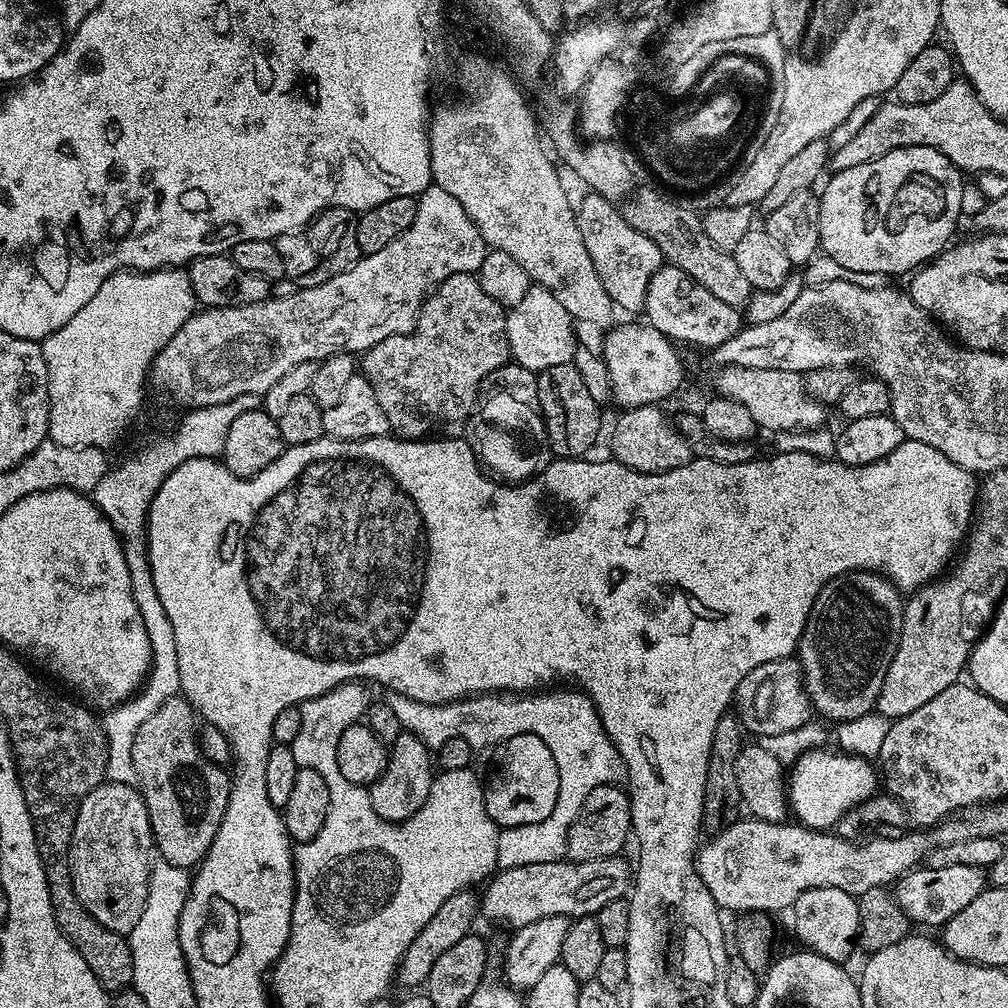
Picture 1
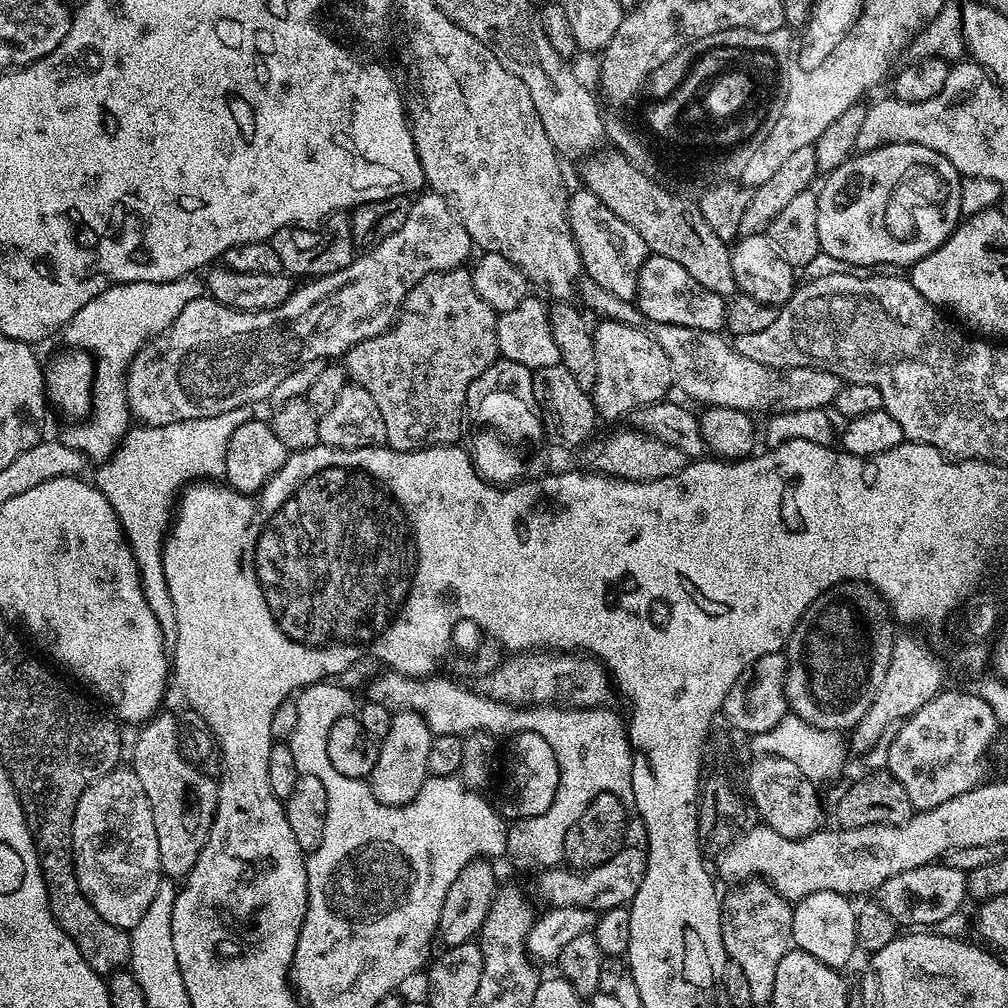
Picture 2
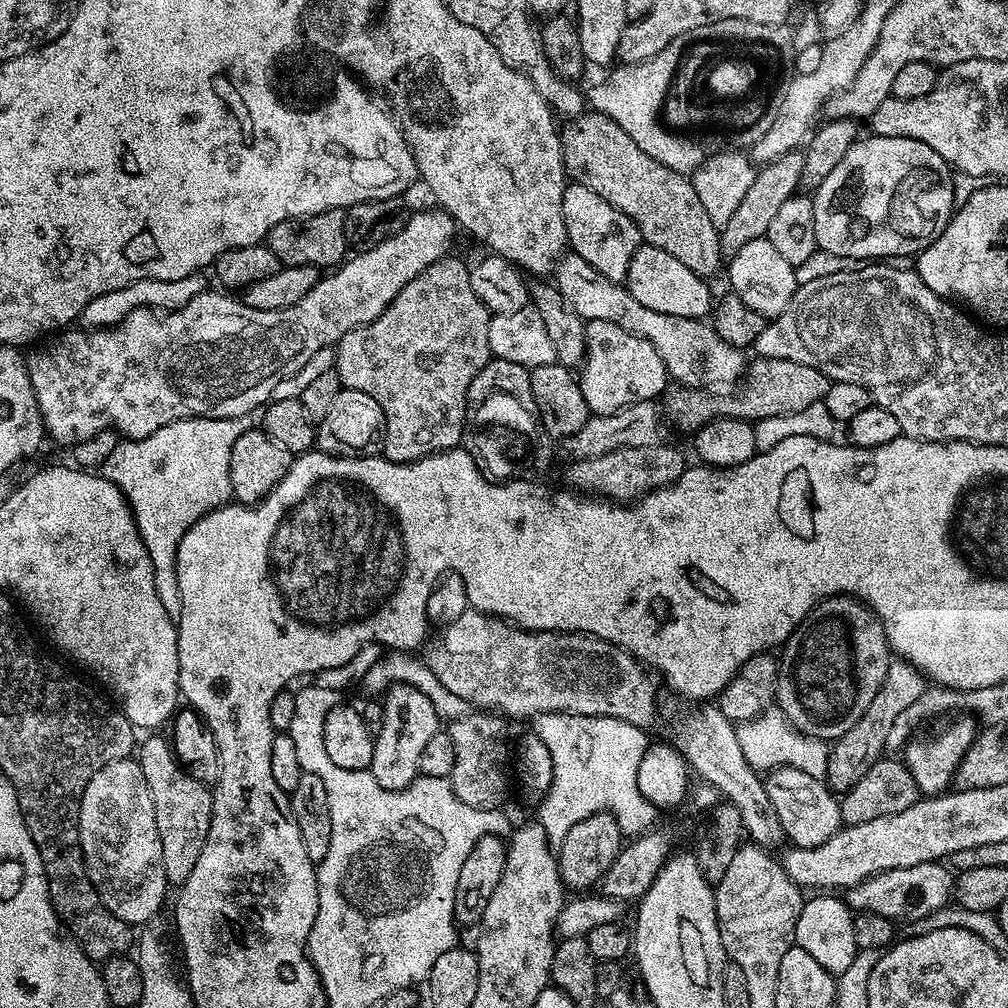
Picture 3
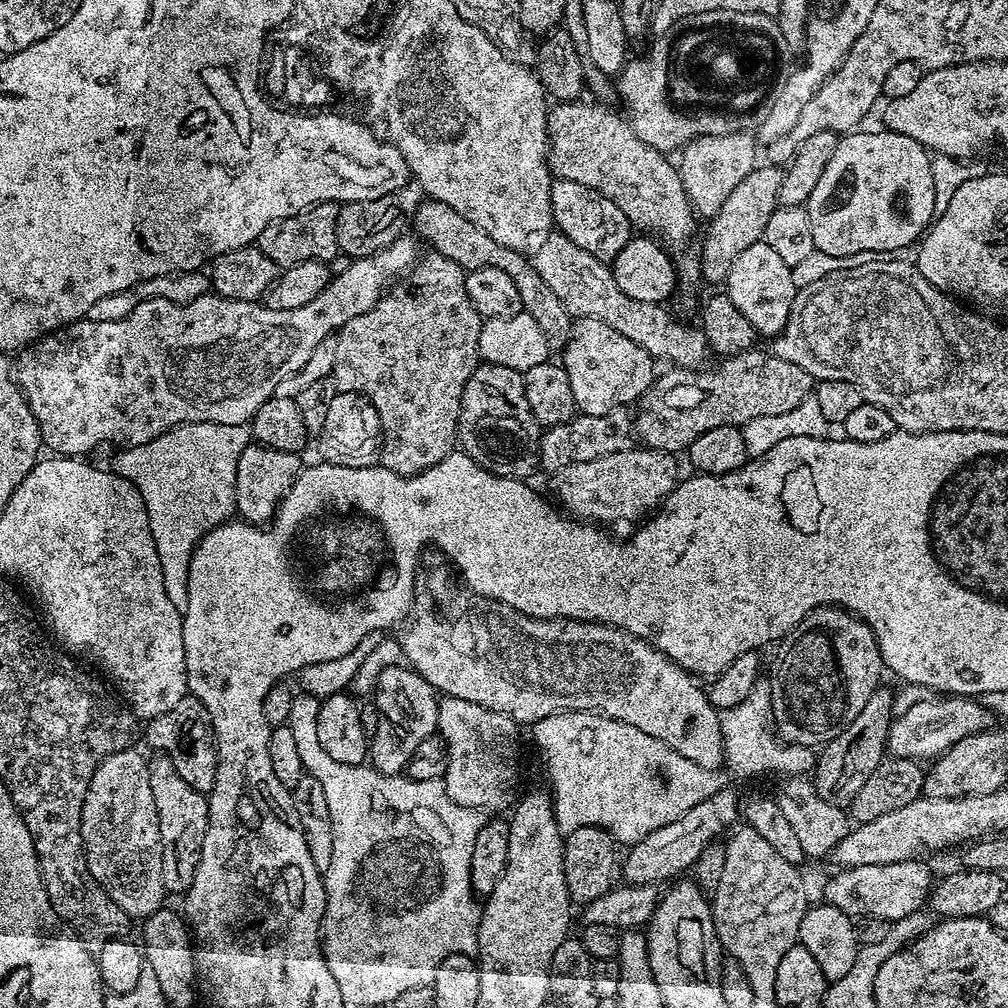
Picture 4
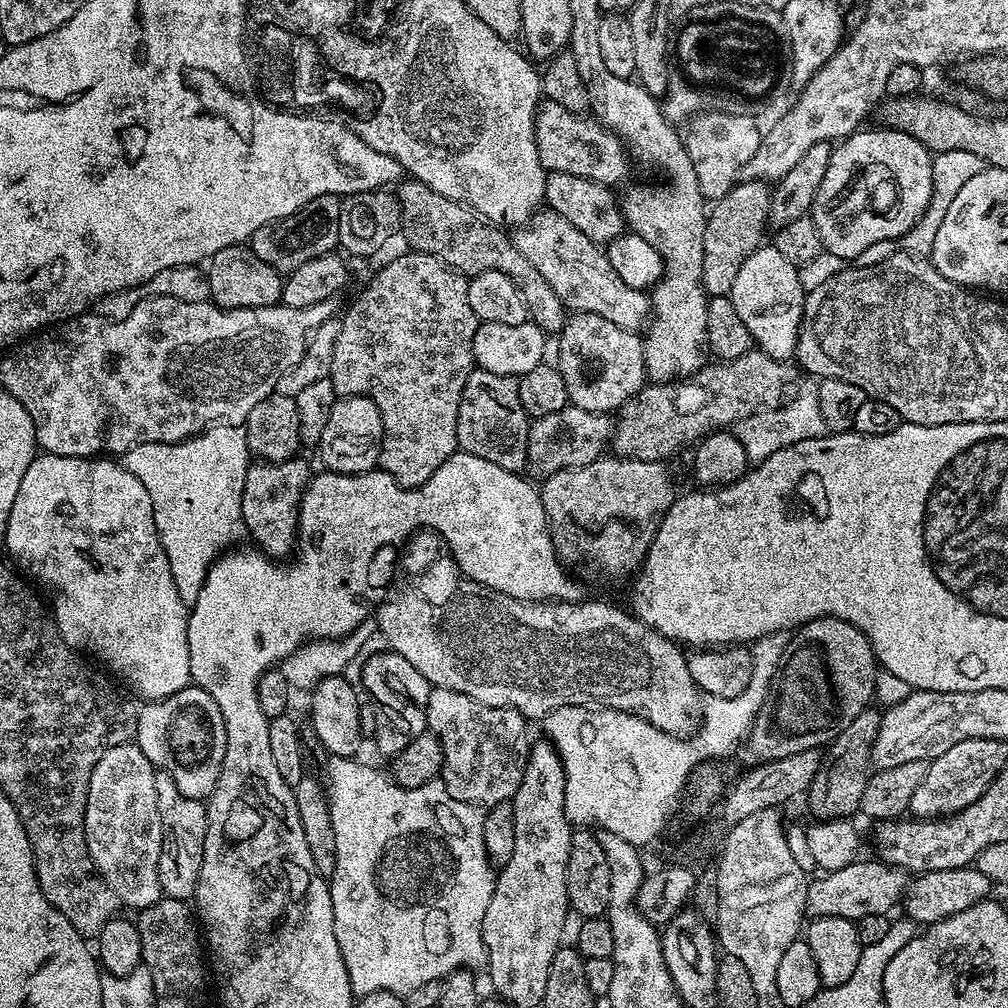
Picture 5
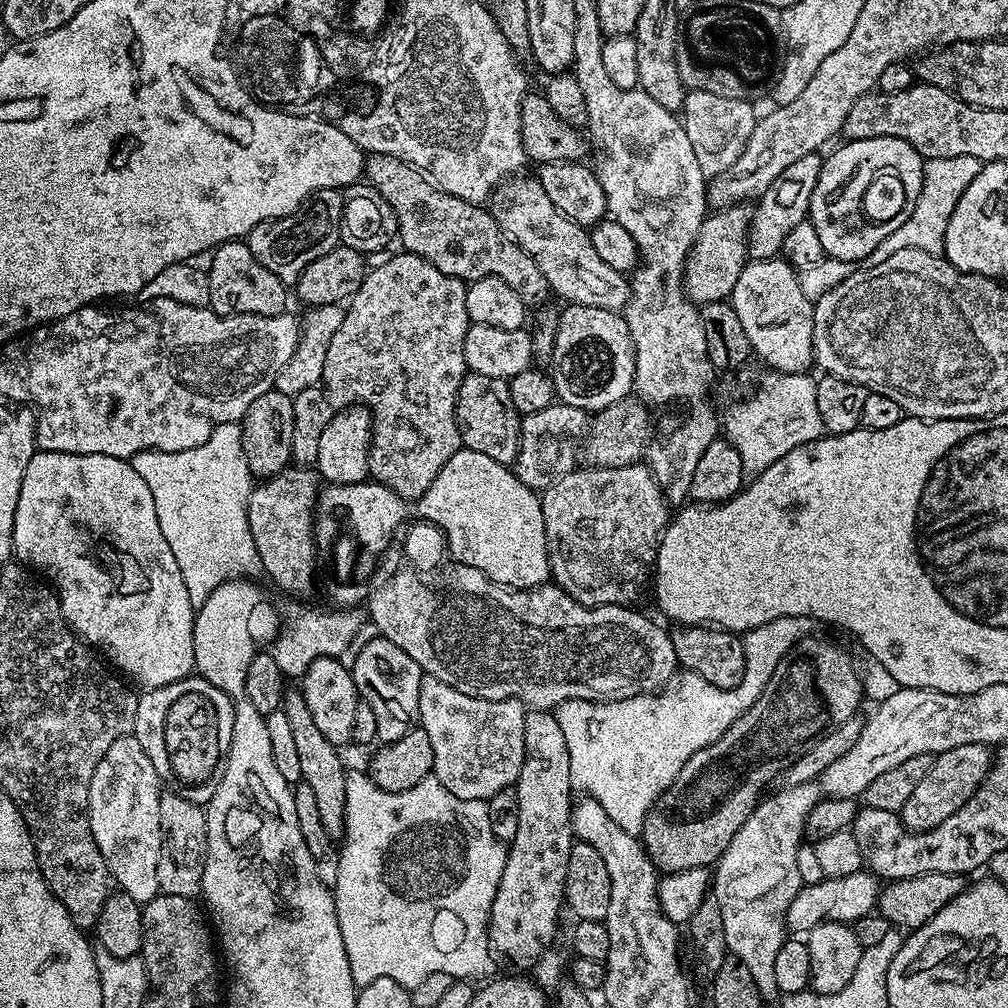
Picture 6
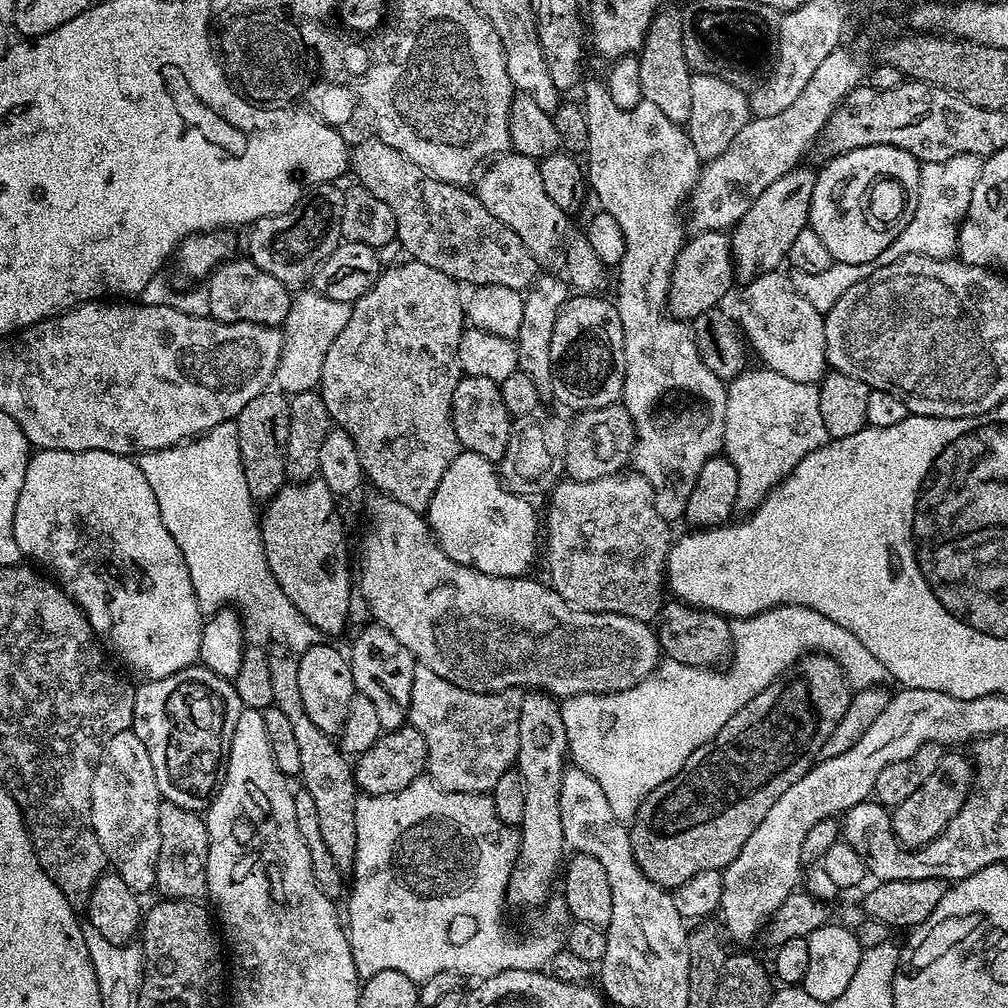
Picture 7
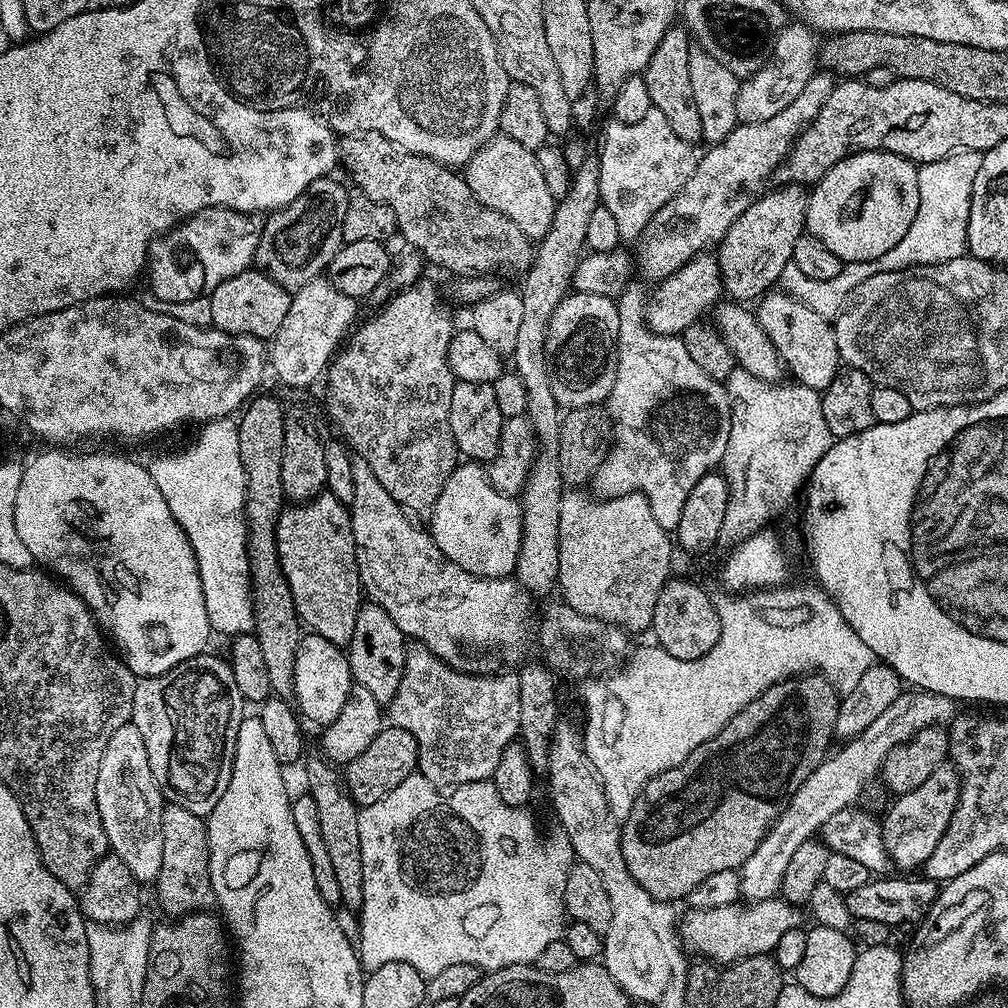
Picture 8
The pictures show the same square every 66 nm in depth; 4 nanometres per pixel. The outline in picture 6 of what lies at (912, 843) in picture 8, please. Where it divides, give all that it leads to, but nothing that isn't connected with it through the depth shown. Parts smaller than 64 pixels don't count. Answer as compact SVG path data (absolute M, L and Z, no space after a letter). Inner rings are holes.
M987 744L954 746L954 750L939 753L926 778L912 791L906 804L899 810L900 821L912 832L928 832L934 826L946 822L954 810L958 810L978 790L978 786L988 777L992 769L994 752Z

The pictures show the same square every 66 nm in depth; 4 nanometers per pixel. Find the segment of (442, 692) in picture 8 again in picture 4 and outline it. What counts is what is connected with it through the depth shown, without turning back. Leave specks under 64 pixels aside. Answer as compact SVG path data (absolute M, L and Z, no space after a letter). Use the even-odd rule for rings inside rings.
M444 696L438 703L436 727L448 751L442 777L446 794L458 805L479 809L484 814L507 813L515 805L521 791L521 729L516 721L498 710L478 706L478 702Z

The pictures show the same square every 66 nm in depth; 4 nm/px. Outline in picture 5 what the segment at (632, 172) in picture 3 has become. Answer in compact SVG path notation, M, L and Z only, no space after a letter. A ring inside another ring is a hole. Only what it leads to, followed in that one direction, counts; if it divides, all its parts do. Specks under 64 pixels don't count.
M545 99L536 109L534 138L545 173L578 174L578 178L590 178L609 186L617 186L628 176L630 157L623 142L591 115L572 113L565 106Z

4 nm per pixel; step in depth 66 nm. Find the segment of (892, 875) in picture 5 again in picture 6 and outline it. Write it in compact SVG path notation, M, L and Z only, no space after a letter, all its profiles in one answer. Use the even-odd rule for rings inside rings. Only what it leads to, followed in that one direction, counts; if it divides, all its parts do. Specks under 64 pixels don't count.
M861 870L846 877L830 877L817 884L805 884L798 890L794 902L790 902L788 913L784 915L787 931L792 934L806 934L814 926L826 922L851 925L858 918L871 916L877 911L881 881L873 872Z

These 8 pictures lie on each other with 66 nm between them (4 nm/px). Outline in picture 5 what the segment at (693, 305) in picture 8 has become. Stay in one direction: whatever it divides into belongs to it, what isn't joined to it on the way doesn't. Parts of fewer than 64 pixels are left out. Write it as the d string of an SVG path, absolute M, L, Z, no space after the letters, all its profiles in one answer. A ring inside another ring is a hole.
M745 179L737 182L722 199L711 205L704 221L704 249L702 250L702 282L704 291L709 297L728 296L734 286L734 278L738 275L742 262L754 254L754 250L761 247L764 227L769 227L768 211L772 205L772 193L769 185L762 180Z

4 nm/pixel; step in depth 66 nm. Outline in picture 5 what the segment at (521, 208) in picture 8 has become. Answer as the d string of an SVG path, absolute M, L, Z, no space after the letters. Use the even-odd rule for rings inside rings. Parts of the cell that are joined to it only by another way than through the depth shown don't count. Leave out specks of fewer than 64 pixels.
M551 210L537 211L530 226L517 227L511 233L511 238L518 250L526 254L530 266L534 266L534 270L538 270L538 274L550 282L554 294L558 294L565 309L573 313L598 314L628 332L639 333L645 327L650 316L649 293L626 286L626 282L618 278L614 266L610 266L607 251L586 238L582 230L577 230L573 224L566 222L562 214Z

